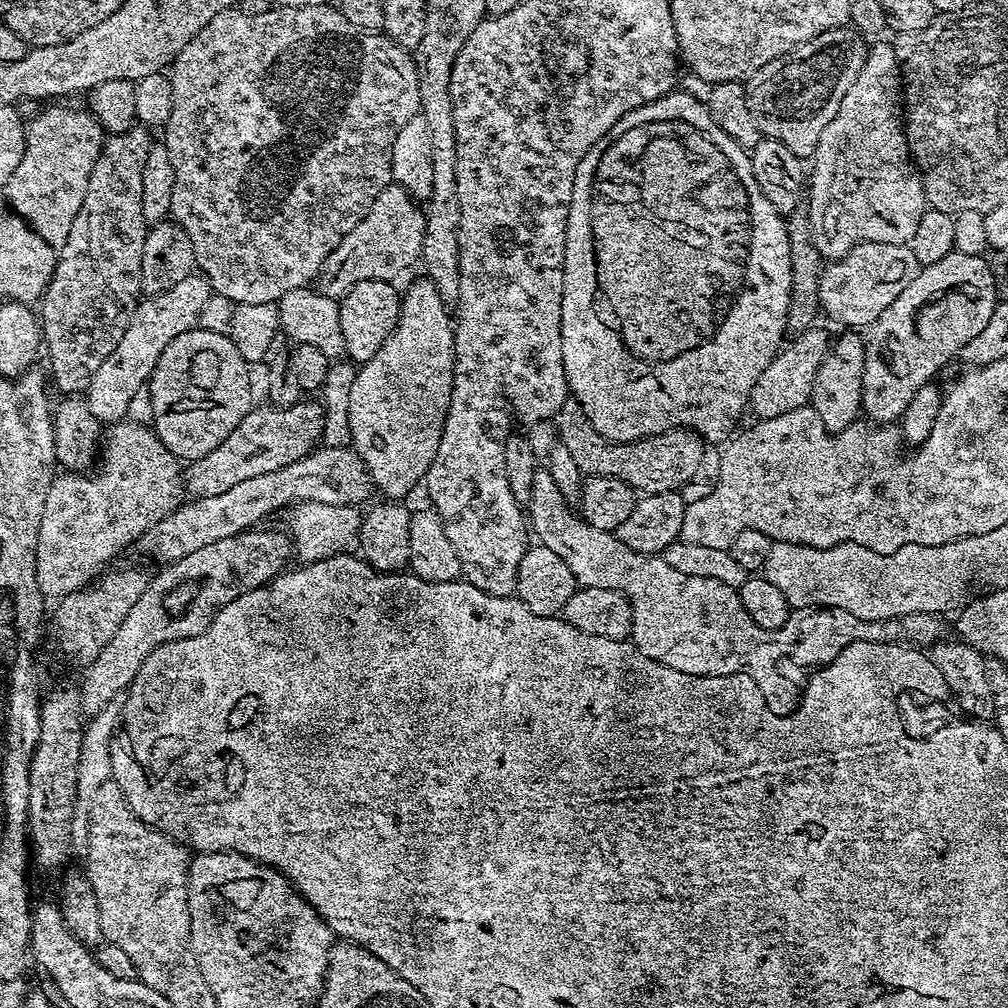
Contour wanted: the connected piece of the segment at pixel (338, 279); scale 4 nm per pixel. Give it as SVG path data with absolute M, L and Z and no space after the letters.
M395 182L389 184L386 190L382 190L382 194L378 194L378 198L374 202L374 206L370 206L366 218L362 218L358 222L358 226L354 226L354 230L350 230L350 234L346 234L346 238L342 238L340 245L330 254L330 258L326 260L324 268L319 274L318 290L324 296L339 298L345 296L348 289L358 282L395 281L397 279L395 276L402 275L412 263L420 260L423 237L424 213L421 205L413 200L411 194L402 185Z

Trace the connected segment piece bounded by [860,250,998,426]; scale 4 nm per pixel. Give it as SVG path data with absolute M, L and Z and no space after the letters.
M954 250L938 262L923 265L906 290L902 290L902 294L898 294L898 298L894 298L894 302L890 302L890 306L886 306L886 310L882 310L879 318L867 329L860 403L863 415L877 426L895 425L906 406L910 406L914 394L918 394L922 386L933 383L936 375L952 359L955 361L959 357L962 346L966 346L966 342L975 338L982 326L990 322L990 314L994 314L997 303L994 278L984 256L971 256Z

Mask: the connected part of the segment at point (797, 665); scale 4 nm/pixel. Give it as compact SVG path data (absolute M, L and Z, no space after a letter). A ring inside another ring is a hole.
M537 467L526 505L526 520L531 535L539 543L554 550L554 554L558 554L558 558L570 566L570 574L574 574L579 587L614 590L625 596L632 611L632 645L642 650L646 658L662 662L662 666L670 666L674 670L682 670L682 674L695 676L729 676L735 672L747 672L760 688L769 710L779 716L789 716L800 702L800 693L809 675L838 658L838 654L842 654L842 650L851 645L848 638L860 636L863 619L841 608L793 608L781 628L762 630L762 626L758 626L758 622L746 614L746 606L742 606L737 589L715 578L682 574L668 565L663 555L644 556L641 552L630 550L630 546L623 544L615 532L594 530L594 526L581 520L579 515L573 511L568 512L568 506L569 501L559 492L547 467Z

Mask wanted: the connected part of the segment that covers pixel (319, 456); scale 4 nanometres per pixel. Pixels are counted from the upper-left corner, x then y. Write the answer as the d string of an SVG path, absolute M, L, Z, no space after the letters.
M320 446L315 450L308 453L308 455L301 458L298 462L290 462L290 466L282 466L278 470L274 470L270 474L258 474L258 478L246 478L246 482L238 482L238 486L232 487L230 490L226 490L223 494L214 494L213 496L207 496L206 498L191 499L188 503L181 503L178 508L164 520L158 522L152 529L145 533L138 541L138 547L145 552L148 556L153 556L154 559L160 560L161 565L172 564L176 560L186 558L186 554L194 554L194 550L202 550L202 546L210 546L210 542L222 542L222 538L234 538L240 532L247 532L253 529L256 525L259 525L266 516L271 512L276 512L279 508L287 509L289 506L295 506L297 504L325 504L326 506L346 506L347 508L353 506L360 506L360 503L367 498L368 495L373 495L374 489L372 487L372 480L368 477L368 468L365 467L360 455L356 453L356 449L351 446Z

